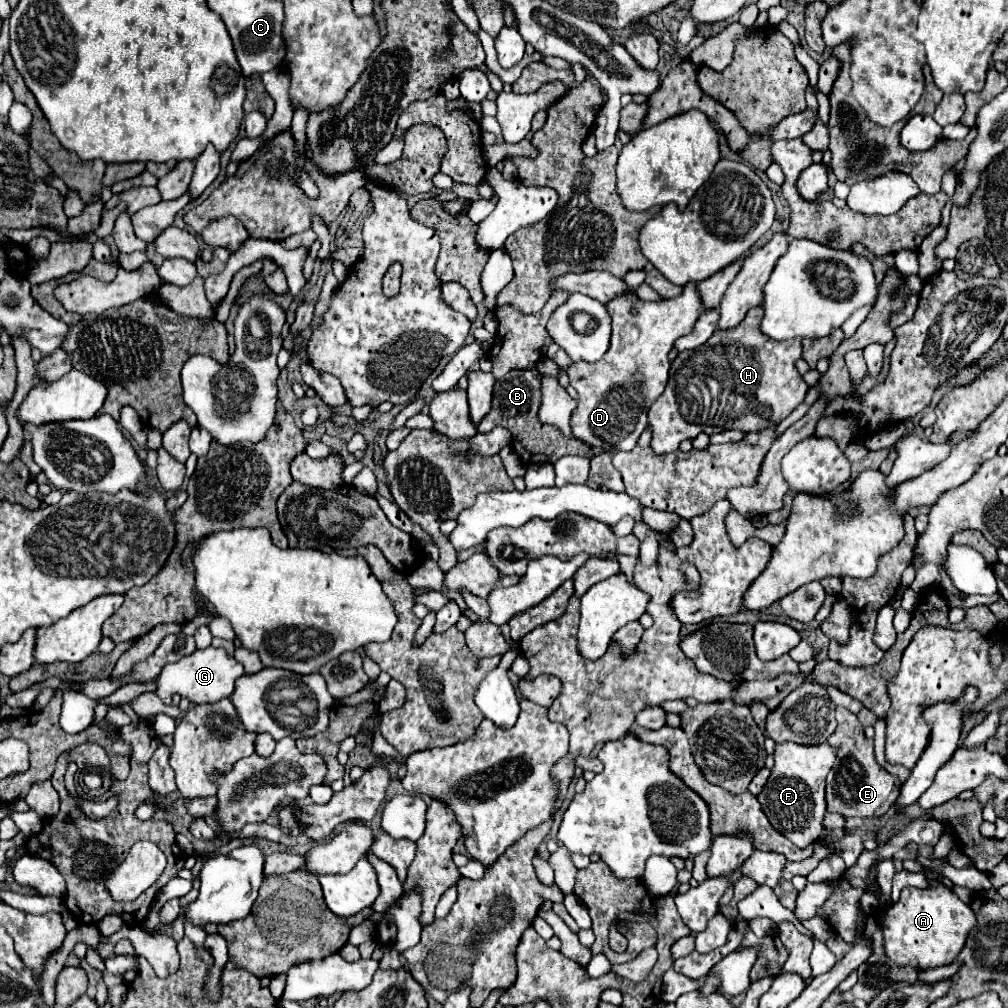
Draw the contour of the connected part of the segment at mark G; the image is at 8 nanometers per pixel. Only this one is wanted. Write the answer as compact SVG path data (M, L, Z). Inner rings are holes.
M208 646L206 650L196 650L194 654L166 664L156 678L156 694L164 704L172 704L172 696L184 696L194 704L204 704L204 702L216 702L224 696L230 696L234 692L234 682L244 674L242 664L238 664L234 658L228 658L224 650Z

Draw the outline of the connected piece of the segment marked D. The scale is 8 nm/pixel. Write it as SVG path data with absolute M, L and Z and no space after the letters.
M686 284L684 292L672 300L646 302L646 300L640 300L632 292L622 292L622 294L614 296L612 300L608 300L604 306L612 318L612 340L610 340L608 352L598 362L580 360L568 368L570 384L578 392L578 406L572 412L570 426L572 426L574 436L584 440L590 446L598 446L608 452L610 450L612 452L632 450L636 446L642 430L648 426L650 406L664 392L664 386L668 380L668 370L670 370L668 354L680 336L690 334L694 330L694 324L700 318L700 314L704 312L704 306L702 306L702 298L696 290L696 284Z

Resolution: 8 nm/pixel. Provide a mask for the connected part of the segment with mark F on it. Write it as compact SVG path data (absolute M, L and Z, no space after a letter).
M788 742L788 744L778 744L774 750L776 764L758 800L770 824L780 834L788 836L788 840L792 840L800 848L806 848L812 842L816 842L824 828L822 826L822 818L826 812L826 790L824 790L826 782L824 780L830 768L834 766L836 754L838 750L832 748L828 742L816 744L816 746Z

